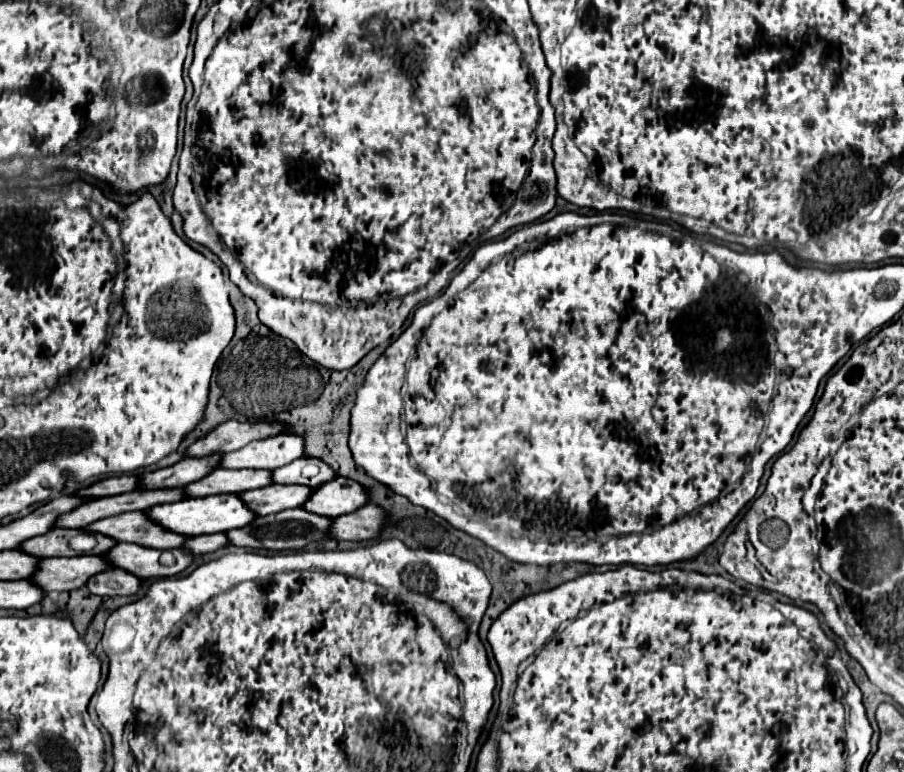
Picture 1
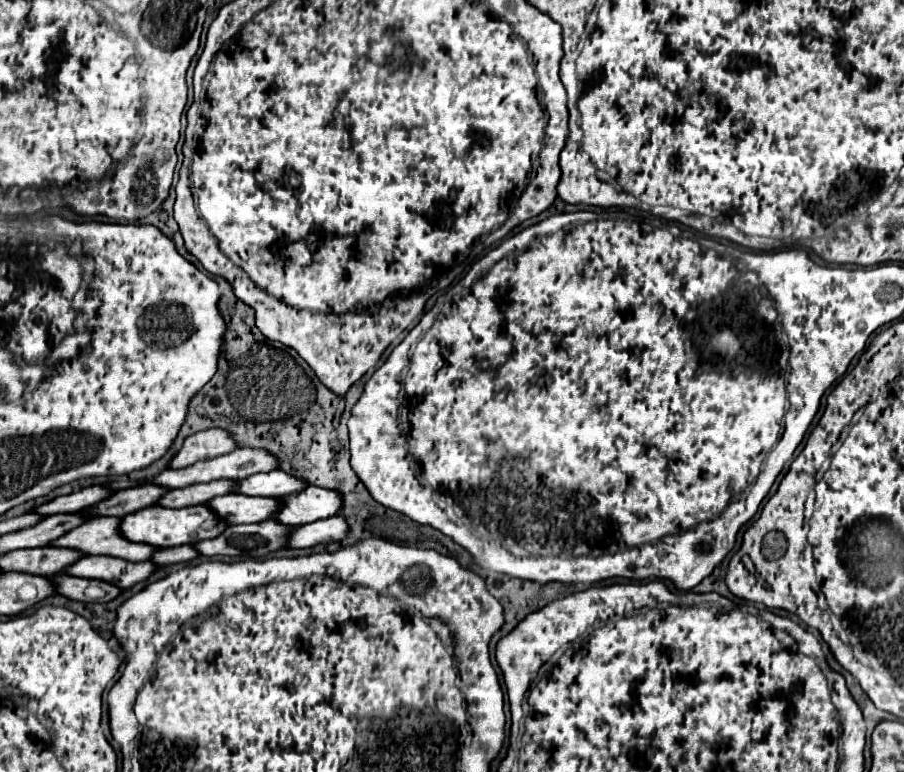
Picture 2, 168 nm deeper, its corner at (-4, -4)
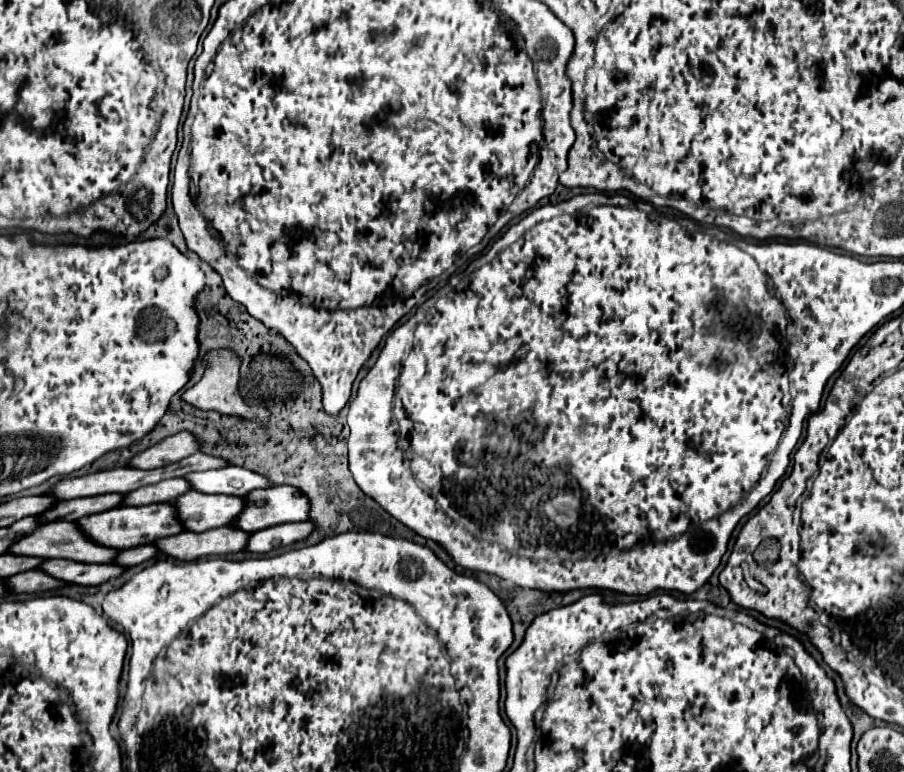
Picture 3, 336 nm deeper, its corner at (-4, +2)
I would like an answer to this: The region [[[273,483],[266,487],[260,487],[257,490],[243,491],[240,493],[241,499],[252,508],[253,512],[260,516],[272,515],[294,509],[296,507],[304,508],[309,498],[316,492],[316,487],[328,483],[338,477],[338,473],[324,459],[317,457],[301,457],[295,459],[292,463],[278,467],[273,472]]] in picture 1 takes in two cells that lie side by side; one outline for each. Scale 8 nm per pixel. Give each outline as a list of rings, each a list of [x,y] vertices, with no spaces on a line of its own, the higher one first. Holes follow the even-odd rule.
[[[301,457],[292,463],[278,467],[273,472],[273,482],[277,484],[301,484],[319,487],[338,477],[338,473],[324,459]]]
[[[273,482],[257,490],[243,491],[240,496],[260,517],[296,507],[304,508],[305,503],[308,503],[309,498],[312,498],[315,492],[316,488],[314,487]]]

